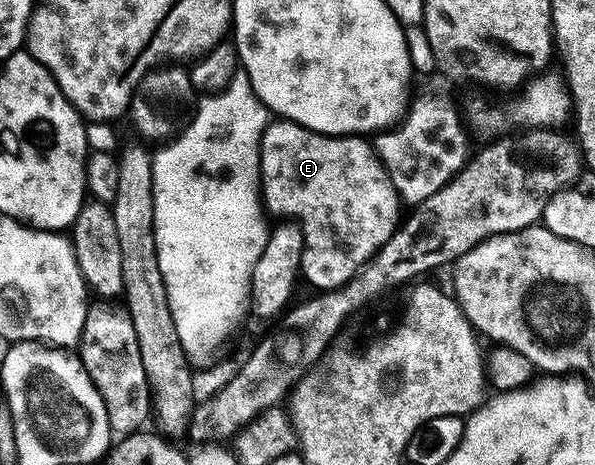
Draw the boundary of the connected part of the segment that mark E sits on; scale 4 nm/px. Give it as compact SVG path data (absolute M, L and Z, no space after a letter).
M279 119L278 121L268 122L263 140L259 146L259 181L261 184L261 200L262 205L268 212L271 211L275 215L283 215L284 220L294 221L298 227L303 230L303 261L301 264L301 275L305 280L315 286L319 291L332 291L335 287L340 287L345 281L349 281L349 277L356 275L370 259L385 245L385 241L389 241L389 237L395 232L398 226L401 214L399 215L399 207L401 208L401 200L395 192L391 178L387 171L383 168L379 156L375 154L372 144L366 138L358 135L322 135L316 131L311 131L307 127L302 127L296 123L291 123L287 119Z

